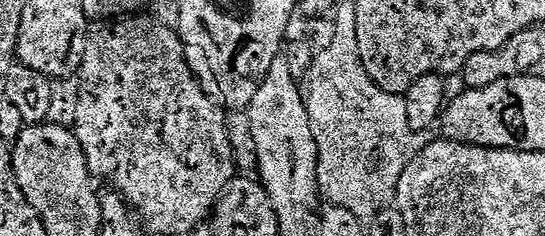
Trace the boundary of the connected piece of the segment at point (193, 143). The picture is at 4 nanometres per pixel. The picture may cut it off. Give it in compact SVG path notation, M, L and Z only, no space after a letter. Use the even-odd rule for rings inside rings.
M118 16L113 20L100 20L95 23L100 37L88 39L85 56L81 62L78 79L80 79L80 95L76 98L76 126L74 133L82 152L88 161L88 171L97 179L105 178L107 185L120 194L132 207L133 214L146 218L202 218L204 220L215 211L222 192L232 179L237 177L236 161L230 148L230 136L226 132L228 119L225 111L215 98L211 98L200 86L196 71L190 68L188 57L184 55L184 45L180 43L180 35L175 29L163 26L156 18L140 18L144 16Z

